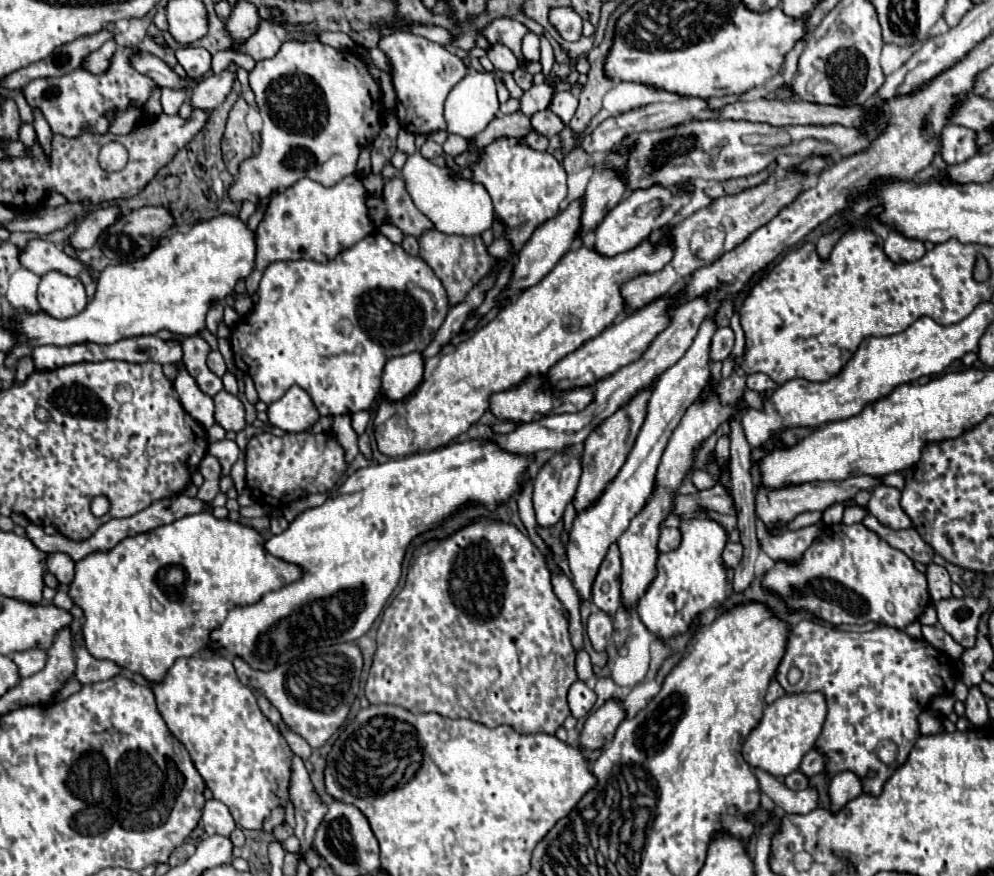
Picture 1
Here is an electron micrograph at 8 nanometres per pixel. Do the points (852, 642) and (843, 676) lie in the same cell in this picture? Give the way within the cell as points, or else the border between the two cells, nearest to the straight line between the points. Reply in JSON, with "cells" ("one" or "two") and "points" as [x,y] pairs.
{"cells":"one","points":[[846,661]]}

